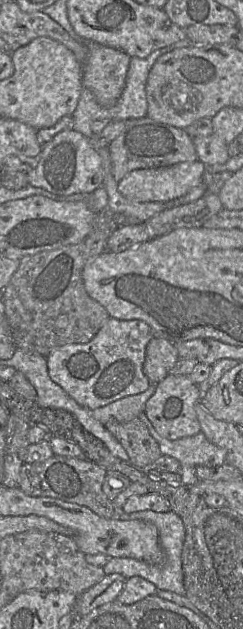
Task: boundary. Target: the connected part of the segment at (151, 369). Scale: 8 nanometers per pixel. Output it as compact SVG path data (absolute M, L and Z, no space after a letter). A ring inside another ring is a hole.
M154 337L146 346L143 372L152 385L157 385L178 360L178 351L173 343Z

